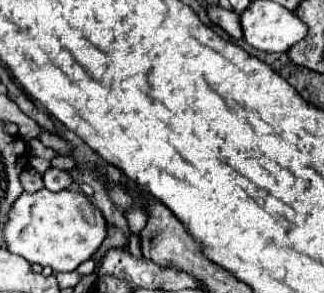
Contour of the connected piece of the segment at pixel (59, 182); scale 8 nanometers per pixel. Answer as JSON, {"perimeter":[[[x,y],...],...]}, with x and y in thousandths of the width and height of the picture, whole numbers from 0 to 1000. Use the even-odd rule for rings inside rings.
{"perimeter":[[[148,573],[142,587],[136,587],[136,628],[142,628],[142,642],[148,648],[160,648],[160,655],[185,655],[185,648],[204,648],[204,642],[216,642],[222,635],[222,601],[216,601],[216,587],[204,587],[204,580],[179,580],[179,573]]]}

